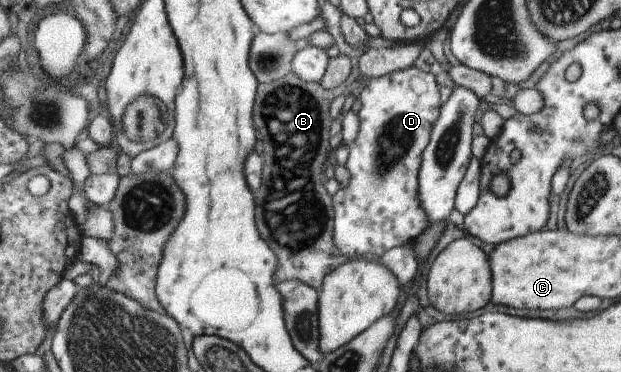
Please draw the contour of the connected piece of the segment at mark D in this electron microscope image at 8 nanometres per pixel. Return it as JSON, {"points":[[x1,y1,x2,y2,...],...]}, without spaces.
{"points":[[412,66,383,77,370,77,358,98,361,107,357,114,361,127,354,144,348,146,349,154,344,165,349,171,350,182,346,189,333,195,336,210,334,242,350,259,374,257,382,260,383,254,390,249,414,242,431,224,419,195,419,174,433,126,441,116,442,96,434,74]]}

